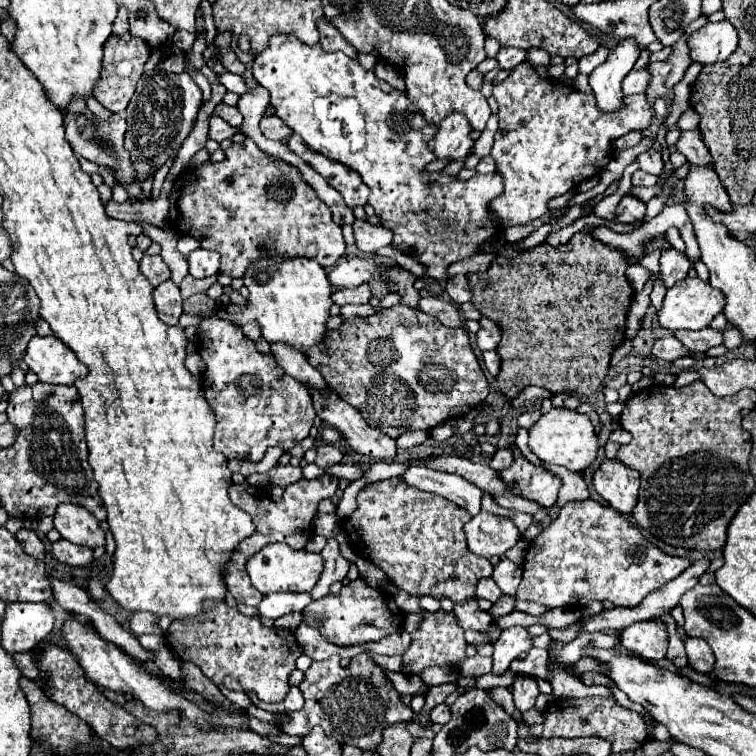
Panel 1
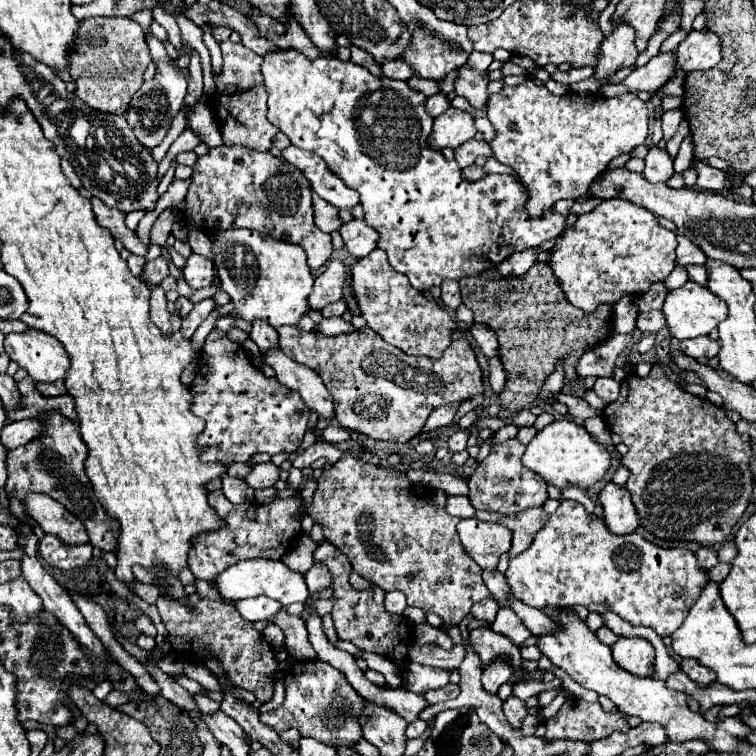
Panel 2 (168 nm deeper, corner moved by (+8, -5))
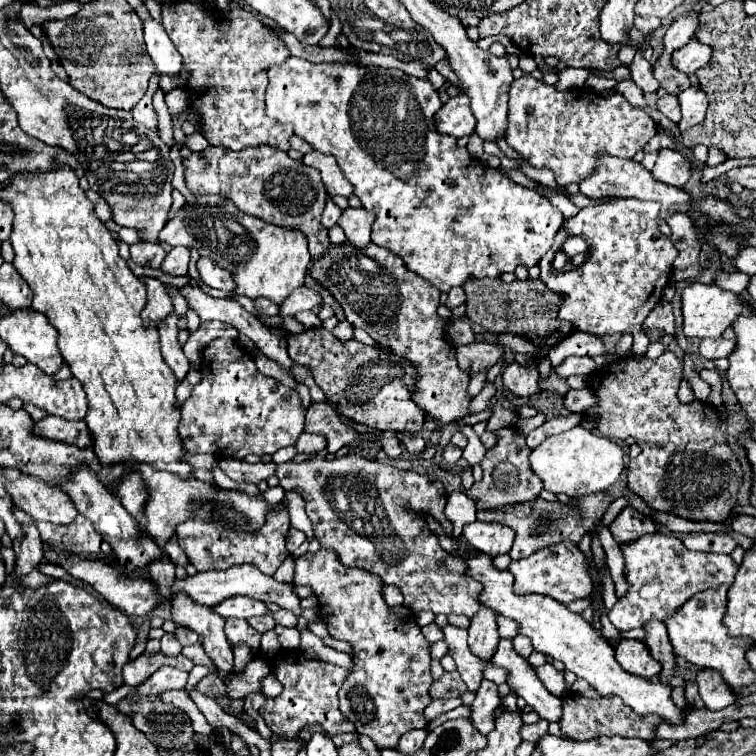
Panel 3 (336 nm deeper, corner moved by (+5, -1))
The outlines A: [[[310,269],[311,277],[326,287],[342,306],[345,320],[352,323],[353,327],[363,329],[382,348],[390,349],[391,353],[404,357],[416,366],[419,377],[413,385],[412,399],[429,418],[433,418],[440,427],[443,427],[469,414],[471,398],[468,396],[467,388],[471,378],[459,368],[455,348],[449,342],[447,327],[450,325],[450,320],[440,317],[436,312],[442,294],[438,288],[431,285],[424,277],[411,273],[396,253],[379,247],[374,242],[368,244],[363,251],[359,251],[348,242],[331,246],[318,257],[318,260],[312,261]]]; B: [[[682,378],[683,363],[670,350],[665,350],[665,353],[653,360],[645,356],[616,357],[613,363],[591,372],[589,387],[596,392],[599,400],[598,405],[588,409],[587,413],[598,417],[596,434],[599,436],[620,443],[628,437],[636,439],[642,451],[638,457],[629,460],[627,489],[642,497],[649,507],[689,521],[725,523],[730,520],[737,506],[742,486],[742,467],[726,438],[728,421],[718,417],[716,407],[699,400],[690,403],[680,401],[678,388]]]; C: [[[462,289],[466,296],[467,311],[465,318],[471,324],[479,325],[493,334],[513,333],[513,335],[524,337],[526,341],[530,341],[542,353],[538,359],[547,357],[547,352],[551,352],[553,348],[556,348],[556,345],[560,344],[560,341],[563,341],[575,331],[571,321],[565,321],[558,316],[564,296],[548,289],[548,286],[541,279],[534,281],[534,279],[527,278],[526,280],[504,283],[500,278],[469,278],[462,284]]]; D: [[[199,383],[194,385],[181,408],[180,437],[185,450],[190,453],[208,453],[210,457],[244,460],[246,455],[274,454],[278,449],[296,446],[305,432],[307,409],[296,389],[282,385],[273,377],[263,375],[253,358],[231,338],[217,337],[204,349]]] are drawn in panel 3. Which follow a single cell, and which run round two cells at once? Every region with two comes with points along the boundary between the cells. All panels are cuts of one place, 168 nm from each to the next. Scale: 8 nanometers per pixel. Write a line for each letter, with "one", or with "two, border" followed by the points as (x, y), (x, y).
A: one
B: one
C: one
D: one

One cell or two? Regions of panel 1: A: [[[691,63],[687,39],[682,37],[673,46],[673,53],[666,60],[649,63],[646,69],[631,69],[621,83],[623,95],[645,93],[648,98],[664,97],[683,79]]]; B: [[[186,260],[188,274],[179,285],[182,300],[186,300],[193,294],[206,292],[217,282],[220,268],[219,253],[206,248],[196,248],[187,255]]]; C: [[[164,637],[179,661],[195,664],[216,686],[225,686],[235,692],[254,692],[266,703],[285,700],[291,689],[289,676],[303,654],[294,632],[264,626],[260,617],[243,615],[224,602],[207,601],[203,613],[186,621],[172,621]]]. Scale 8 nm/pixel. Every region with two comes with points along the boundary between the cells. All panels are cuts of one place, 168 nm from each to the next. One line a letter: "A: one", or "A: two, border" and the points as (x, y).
A: two, border (646, 68), (650, 79), (644, 92)
B: two, border (188, 273), (196, 278), (216, 274)
C: one

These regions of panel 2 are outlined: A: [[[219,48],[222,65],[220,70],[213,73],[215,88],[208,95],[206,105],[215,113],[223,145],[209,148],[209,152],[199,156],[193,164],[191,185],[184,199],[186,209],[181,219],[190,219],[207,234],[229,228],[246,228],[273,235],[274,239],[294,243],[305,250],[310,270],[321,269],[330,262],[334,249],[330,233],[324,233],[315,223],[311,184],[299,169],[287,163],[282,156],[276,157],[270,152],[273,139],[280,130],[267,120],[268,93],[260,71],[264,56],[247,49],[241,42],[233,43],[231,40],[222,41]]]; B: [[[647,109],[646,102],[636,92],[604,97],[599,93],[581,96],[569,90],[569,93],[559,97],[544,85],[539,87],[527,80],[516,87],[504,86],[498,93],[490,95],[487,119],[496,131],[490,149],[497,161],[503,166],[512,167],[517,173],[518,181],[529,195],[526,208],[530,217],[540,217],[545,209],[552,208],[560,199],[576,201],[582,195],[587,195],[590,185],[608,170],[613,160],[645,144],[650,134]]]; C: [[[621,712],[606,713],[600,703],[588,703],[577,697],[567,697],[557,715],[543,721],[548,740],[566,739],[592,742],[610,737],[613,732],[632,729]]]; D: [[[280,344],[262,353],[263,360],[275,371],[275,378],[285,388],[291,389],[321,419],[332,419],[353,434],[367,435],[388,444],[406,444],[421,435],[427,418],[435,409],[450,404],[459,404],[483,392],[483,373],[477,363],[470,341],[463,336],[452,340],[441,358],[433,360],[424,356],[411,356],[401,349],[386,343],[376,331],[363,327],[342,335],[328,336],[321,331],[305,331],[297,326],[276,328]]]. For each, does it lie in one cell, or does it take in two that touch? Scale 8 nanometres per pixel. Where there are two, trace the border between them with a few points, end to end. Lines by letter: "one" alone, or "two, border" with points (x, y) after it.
A: two, border (223, 145), (242, 145), (254, 150), (269, 152)
B: one
C: one
D: two, border (278, 345), (287, 356), (306, 364), (320, 377), (334, 403), (335, 418)

